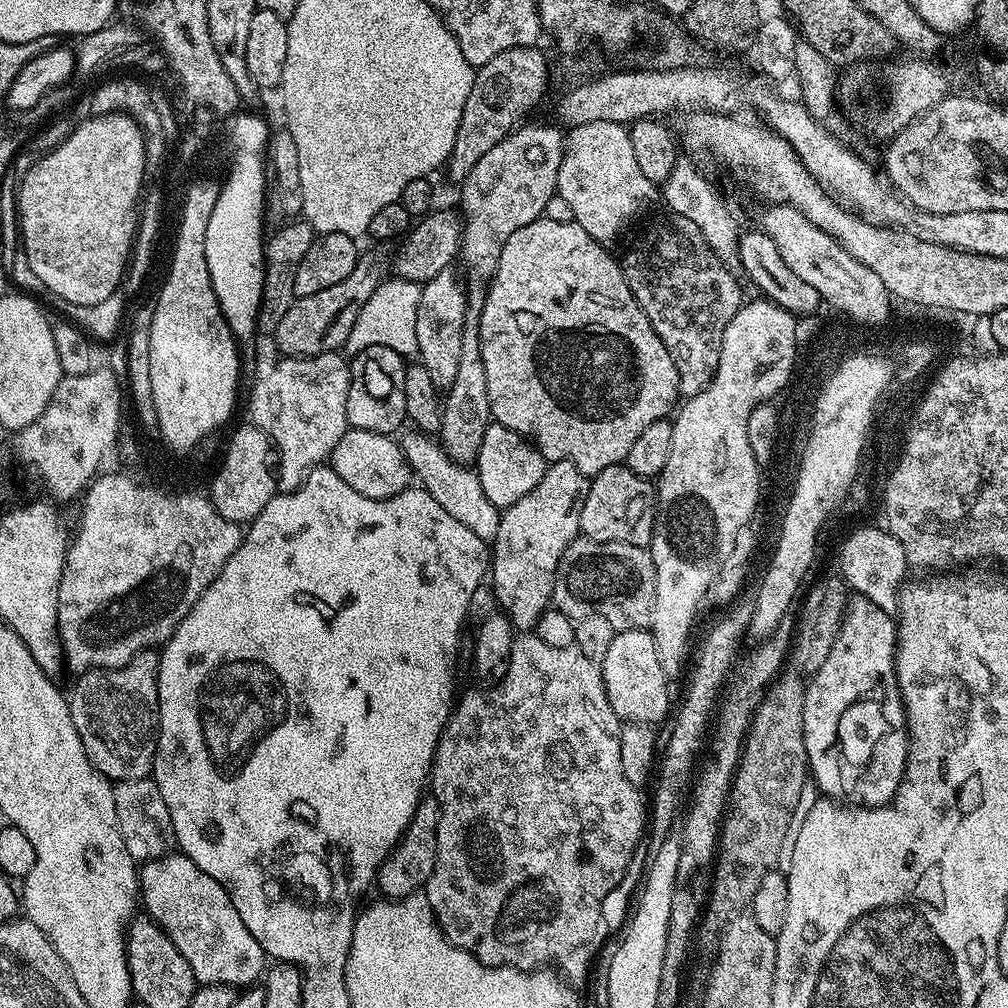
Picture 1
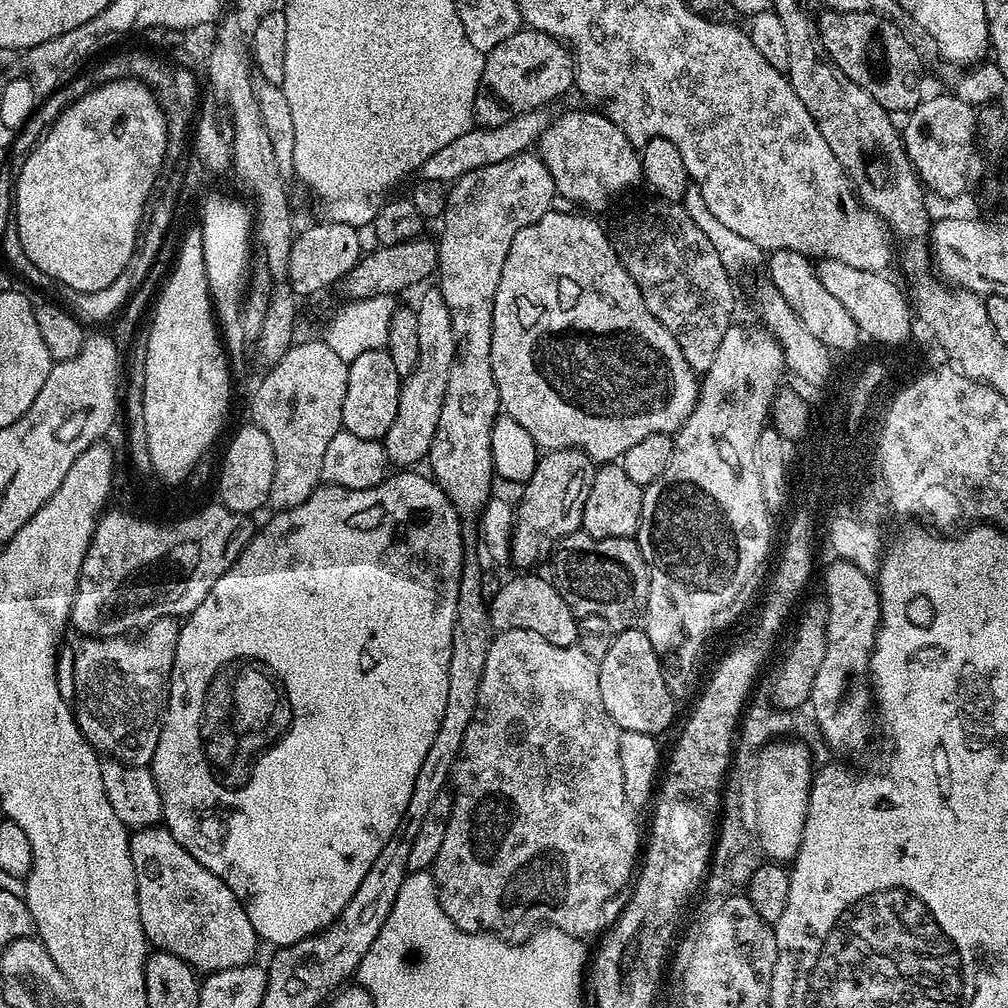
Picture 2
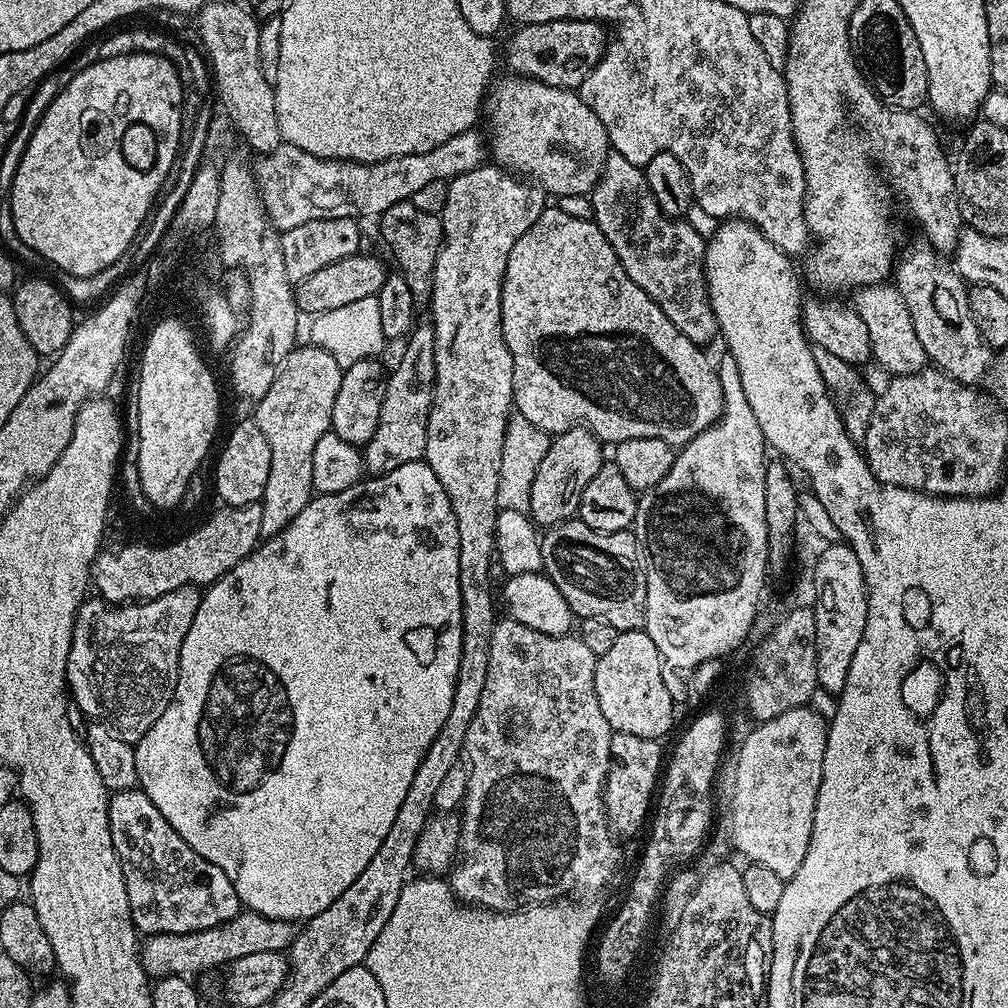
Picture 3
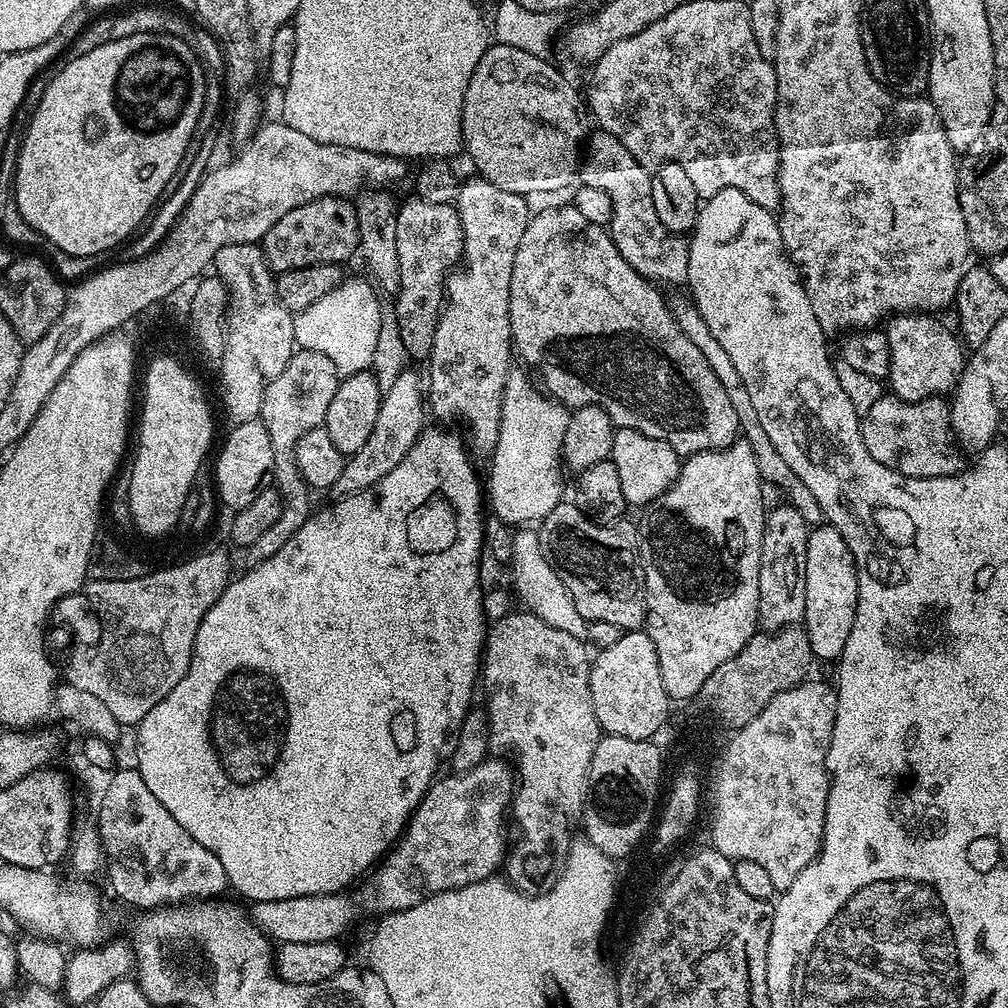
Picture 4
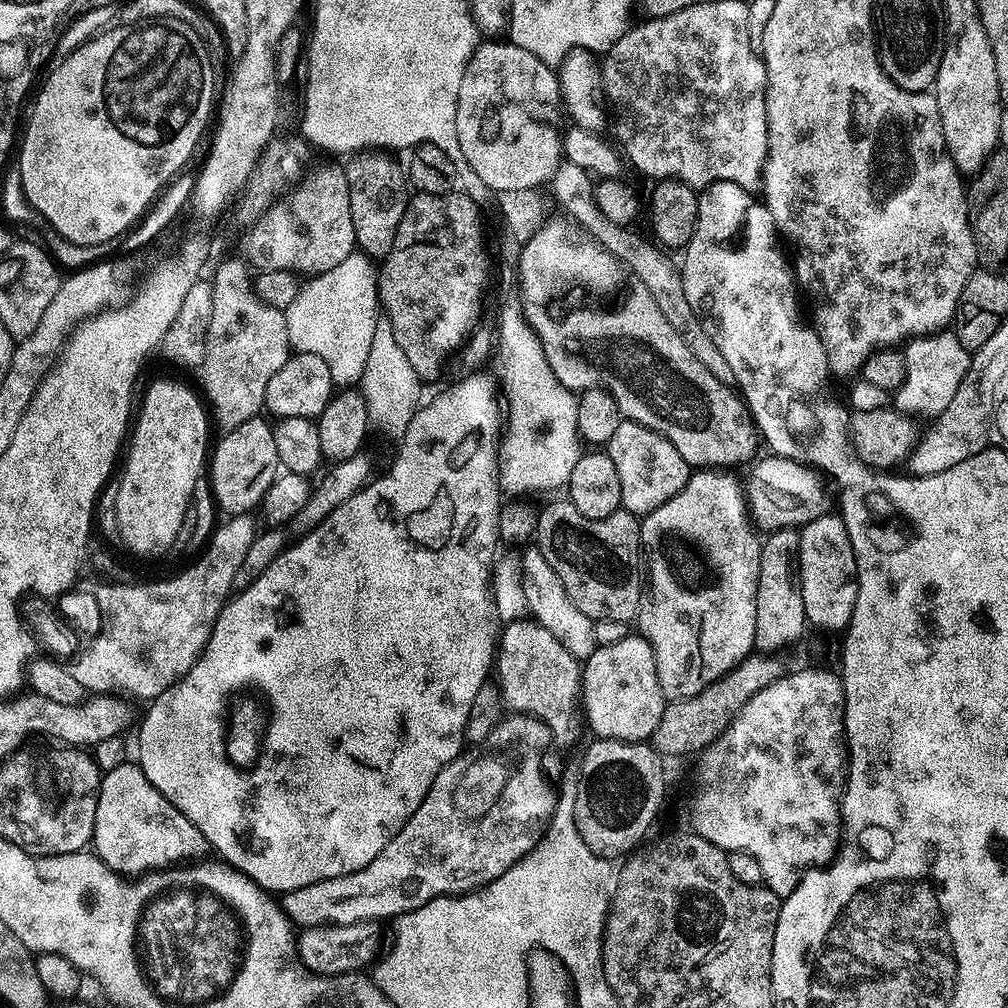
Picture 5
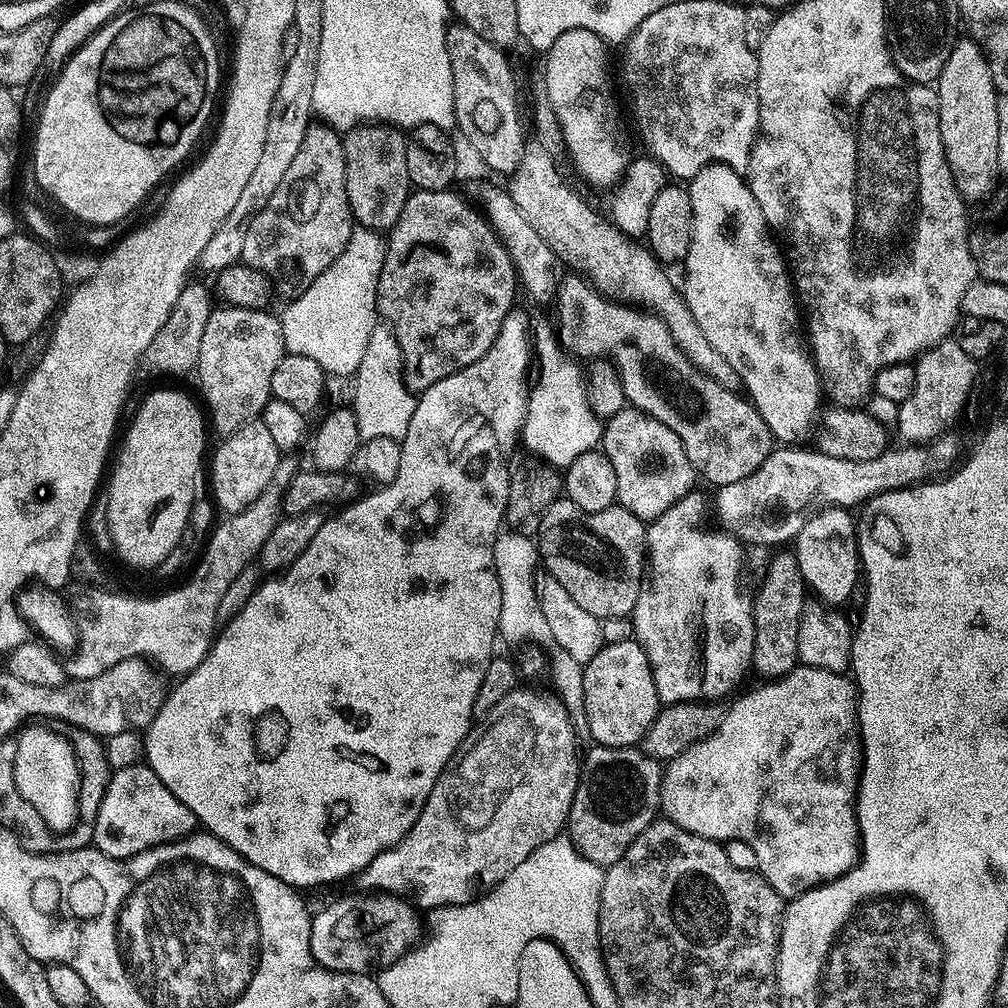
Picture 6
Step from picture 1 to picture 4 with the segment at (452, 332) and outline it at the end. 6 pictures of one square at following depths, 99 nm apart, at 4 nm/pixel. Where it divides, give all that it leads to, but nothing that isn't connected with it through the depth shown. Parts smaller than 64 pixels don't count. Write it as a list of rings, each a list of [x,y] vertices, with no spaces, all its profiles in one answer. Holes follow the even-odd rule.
[[[405,370],[398,374],[398,378],[381,395],[378,419],[374,421],[374,430],[370,430],[370,438],[366,438],[366,443],[361,449],[345,459],[342,474],[331,488],[337,497],[349,496],[368,489],[402,462],[402,458],[409,453],[410,447],[426,424],[425,388],[421,373],[419,376],[416,372]]]

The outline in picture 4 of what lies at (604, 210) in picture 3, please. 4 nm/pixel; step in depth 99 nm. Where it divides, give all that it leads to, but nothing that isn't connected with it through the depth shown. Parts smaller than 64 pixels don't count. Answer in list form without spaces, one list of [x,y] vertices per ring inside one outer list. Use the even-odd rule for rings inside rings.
[[[603,130],[594,132],[587,137],[586,151],[583,153],[582,163],[578,169],[578,180],[581,185],[604,191],[606,196],[610,198],[612,216],[606,225],[606,231],[611,236],[618,254],[622,254],[622,258],[626,258],[626,262],[630,262],[630,266],[634,266],[634,270],[638,270],[638,274],[642,274],[657,285],[687,285],[688,240],[679,232],[666,230],[666,226],[662,226],[662,221],[658,219],[658,213],[654,210],[652,172],[643,168],[634,158],[634,154],[630,154],[630,150],[626,150],[626,146],[622,146],[622,142],[618,142],[618,138],[614,138],[614,134]]]

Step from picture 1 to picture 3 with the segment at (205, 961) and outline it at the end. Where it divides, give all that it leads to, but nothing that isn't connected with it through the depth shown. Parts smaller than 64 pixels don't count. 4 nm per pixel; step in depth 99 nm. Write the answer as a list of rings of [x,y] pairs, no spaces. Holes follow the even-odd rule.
[[[139,787],[130,788],[127,792],[112,792],[108,802],[110,814],[110,828],[114,838],[114,850],[120,859],[124,881],[126,882],[126,894],[130,898],[130,910],[132,911],[132,923],[141,933],[148,936],[158,934],[172,934],[174,936],[189,936],[192,932],[205,932],[211,928],[225,924],[227,920],[233,920],[242,911],[242,905],[230,878],[218,870],[202,854],[190,850],[186,842],[162,818],[158,806],[150,802],[145,792]]]

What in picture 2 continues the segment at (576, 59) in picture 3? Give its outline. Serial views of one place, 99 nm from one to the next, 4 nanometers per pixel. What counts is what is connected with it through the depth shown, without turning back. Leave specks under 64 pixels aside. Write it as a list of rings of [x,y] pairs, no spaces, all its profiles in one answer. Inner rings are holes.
[[[521,27],[506,42],[498,42],[484,57],[482,78],[474,98],[472,115],[481,128],[497,128],[509,124],[515,116],[535,108],[548,106],[551,100],[564,96],[574,88],[576,66],[571,51],[550,34],[537,28]]]

